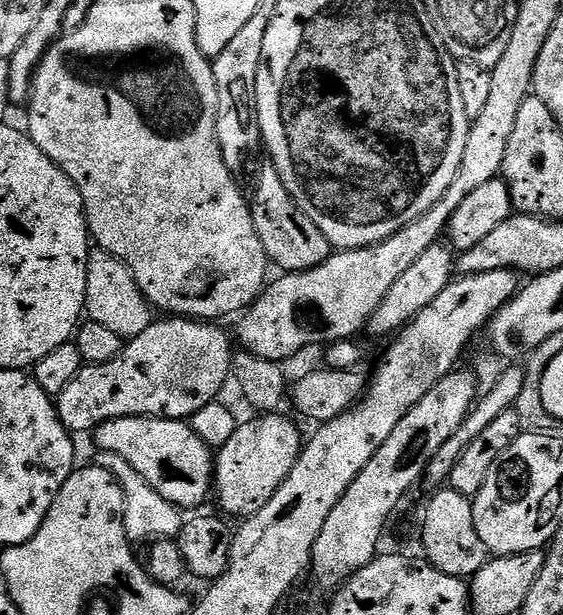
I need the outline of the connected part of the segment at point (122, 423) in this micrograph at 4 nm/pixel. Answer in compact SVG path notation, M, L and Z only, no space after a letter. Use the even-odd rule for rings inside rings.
M115 418L97 426L94 437L97 451L126 460L126 464L130 464L130 468L134 468L162 500L180 507L181 511L192 512L188 510L202 505L213 493L214 451L192 431L187 421L179 418Z

